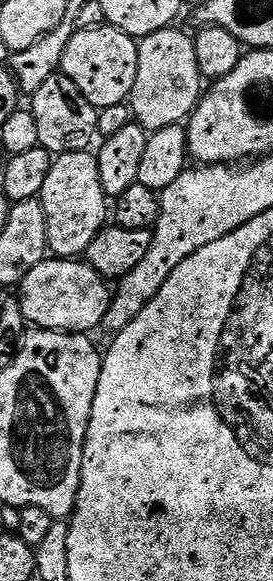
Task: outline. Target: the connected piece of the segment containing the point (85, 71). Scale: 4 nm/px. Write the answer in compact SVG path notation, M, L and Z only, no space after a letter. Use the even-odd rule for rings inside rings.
M104 23L95 29L78 30L69 39L69 47L65 47L63 52L61 71L73 79L73 83L77 83L77 91L81 91L81 95L100 110L117 107L130 98L137 79L138 58L139 41Z

